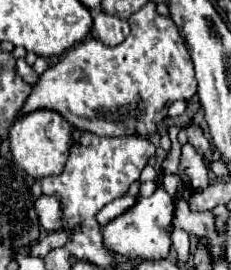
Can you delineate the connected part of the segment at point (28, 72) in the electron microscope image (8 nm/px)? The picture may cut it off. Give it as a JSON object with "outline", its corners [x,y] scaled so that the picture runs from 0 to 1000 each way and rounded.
{"outline":[[[69,219],[69,270],[113,300],[113,307],[147,307],[165,285],[156,270],[139,263],[139,248],[104,226],[104,219]]]}

